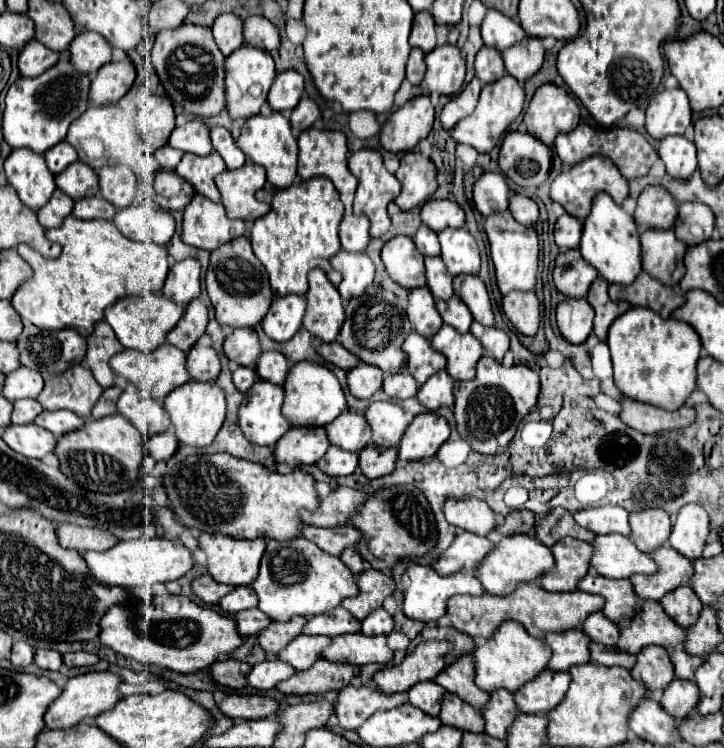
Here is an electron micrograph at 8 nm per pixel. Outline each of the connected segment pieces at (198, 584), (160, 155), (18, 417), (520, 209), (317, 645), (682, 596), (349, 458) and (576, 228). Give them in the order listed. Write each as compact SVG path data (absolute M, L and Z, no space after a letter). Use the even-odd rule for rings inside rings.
M203 574L203 576L197 576L191 584L193 588L193 594L199 596L203 602L207 604L215 604L219 602L221 596L225 596L229 590L233 590L231 586L225 586L225 584L217 584L213 582L213 578L209 574Z
M167 144L167 146L163 146L155 152L155 158L157 158L157 162L161 164L163 170L175 170L177 164L181 162L181 158L183 158L183 152L169 148L169 144Z
M25 398L25 400L17 400L13 402L13 424L31 424L35 420L37 414L43 412L43 406L37 400Z
M513 194L511 196L511 200L509 200L509 212L523 226L535 226L535 222L539 220L539 208L537 208L537 204L531 198L523 196L523 194Z
M299 634L295 640L291 640L277 658L291 664L295 670L309 668L315 660L321 658L321 648L329 644L329 636L305 636Z
M689 584L671 590L659 600L659 604L665 608L669 618L673 618L681 628L689 628L689 624L697 620L697 612L701 612L703 608L701 600L697 600L697 594L693 594Z
M331 446L329 452L317 462L317 466L329 476L349 476L359 466L359 454L347 452L339 446Z
M563 214L557 224L555 224L555 244L563 250L569 248L577 248L579 240L581 240L581 232L583 232L583 224L579 218L571 216L571 214Z

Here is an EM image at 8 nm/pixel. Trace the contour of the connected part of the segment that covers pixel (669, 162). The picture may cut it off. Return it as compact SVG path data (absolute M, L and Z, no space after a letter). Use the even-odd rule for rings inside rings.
M665 136L657 152L673 178L689 178L697 170L695 144L685 136Z

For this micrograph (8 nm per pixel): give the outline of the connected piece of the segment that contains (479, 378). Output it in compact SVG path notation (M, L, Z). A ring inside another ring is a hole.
M483 354L479 364L477 364L477 376L469 382L455 382L455 420L457 420L457 430L465 442L475 452L481 454L497 454L499 448L507 448L511 438L515 436L515 430L519 422L535 408L537 404L537 394L539 394L539 376L531 368L523 364L515 364L511 368L505 368L501 362L493 360L493 356Z

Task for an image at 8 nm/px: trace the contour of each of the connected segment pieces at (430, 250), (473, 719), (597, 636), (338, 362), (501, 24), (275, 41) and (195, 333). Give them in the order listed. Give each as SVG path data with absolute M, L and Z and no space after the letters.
M425 224L417 230L417 234L413 236L413 242L423 252L423 256L439 256L437 232L433 232L431 228L427 228Z
M445 692L445 696L443 696L439 720L441 720L441 724L449 724L449 726L455 726L459 730L483 732L479 710L475 712L473 706L469 706L459 696L449 694L449 692Z
M601 612L589 614L587 620L581 624L581 630L593 642L599 642L599 644L605 644L605 646L617 644L617 626L611 620L607 620Z
M313 338L311 344L313 344L315 352L317 352L321 358L325 358L329 364L335 364L335 366L339 366L339 368L343 368L343 370L351 370L351 368L355 368L355 366L359 364L359 360L357 360L349 350L345 350L339 342L329 342L329 344L325 344L325 342L321 342L319 338Z
M487 10L487 16L481 24L481 38L487 46L505 50L517 44L525 36L523 28L511 20L509 16L497 12L497 10Z
M265 16L245 18L243 36L245 36L245 42L255 48L261 48L261 50L279 48L279 30Z
M195 298L189 302L183 318L179 320L177 328L173 328L167 334L167 342L177 346L183 352L189 352L193 348L193 344L205 334L207 328L207 320L209 320L209 310L207 306L201 302L201 298Z

